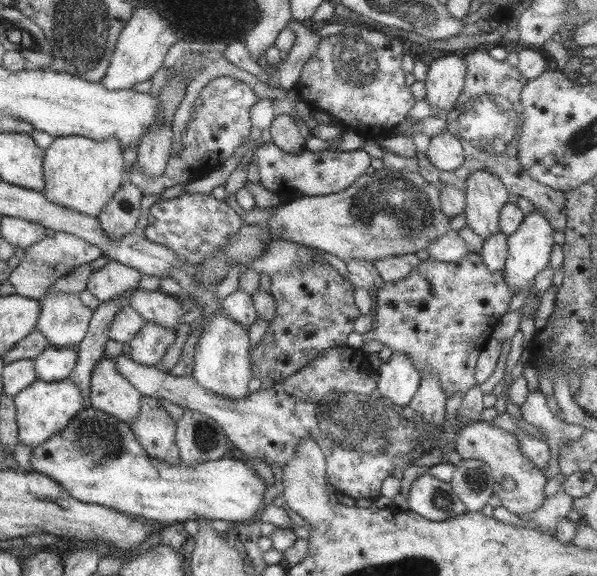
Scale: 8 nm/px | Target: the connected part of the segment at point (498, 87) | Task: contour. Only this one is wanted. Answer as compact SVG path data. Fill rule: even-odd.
M472 48L463 52L465 56L465 67L468 69L468 75L465 76L464 91L460 93L460 96L456 99L456 103L452 110L445 113L446 116L446 131L453 134L455 138L460 139L459 125L457 125L457 115L461 113L461 105L465 99L471 99L479 93L497 93L497 95L503 95L505 99L509 101L517 101L520 99L519 91L524 88L524 85L528 82L525 76L521 75L520 71L516 67L511 67L505 61L495 61L488 54L480 53Z

